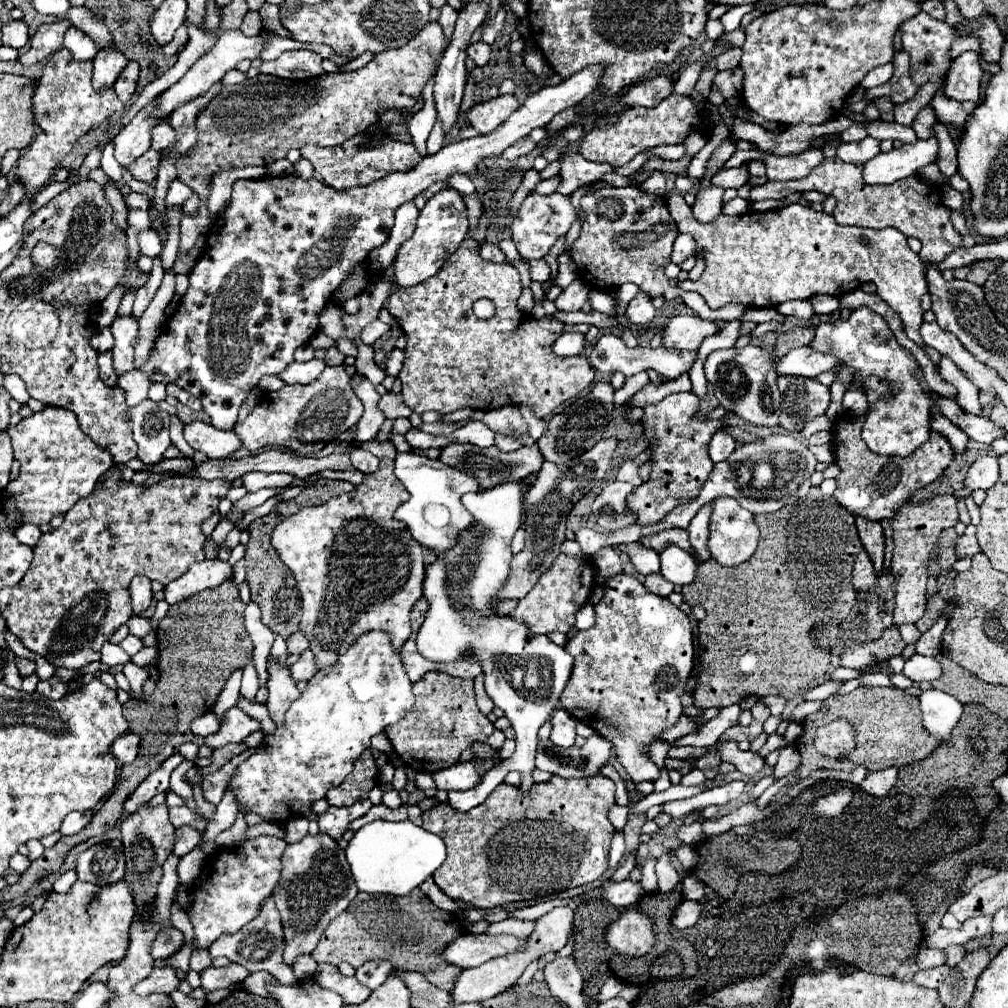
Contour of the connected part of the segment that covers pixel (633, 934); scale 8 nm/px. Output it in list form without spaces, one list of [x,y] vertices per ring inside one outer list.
[[[623,909],[623,915],[607,929],[607,943],[623,955],[645,955],[653,947],[653,921],[637,909]]]

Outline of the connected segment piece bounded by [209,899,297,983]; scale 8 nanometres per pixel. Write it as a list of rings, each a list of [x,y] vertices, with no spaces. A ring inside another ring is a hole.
[[[273,899],[265,901],[261,913],[257,915],[257,919],[253,919],[253,923],[245,925],[245,929],[241,929],[235,935],[225,935],[221,939],[217,939],[211,947],[209,947],[209,955],[215,957],[227,957],[229,961],[247,967],[249,971],[267,971],[271,973],[277,981],[281,983],[293,983],[297,981],[295,973],[291,971],[289,965],[285,965],[283,961],[283,949],[285,949],[285,937],[283,937],[283,925],[281,925],[281,917],[279,911],[273,903]]]

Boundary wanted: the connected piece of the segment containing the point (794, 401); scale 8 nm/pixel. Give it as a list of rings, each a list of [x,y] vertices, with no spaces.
[[[779,375],[777,387],[783,395],[779,425],[795,435],[805,427],[805,423],[823,415],[831,403],[829,387],[821,385],[817,379]]]

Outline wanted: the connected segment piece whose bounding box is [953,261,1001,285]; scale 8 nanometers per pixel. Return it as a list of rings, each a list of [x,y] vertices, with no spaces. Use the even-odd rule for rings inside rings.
[[[979,261],[977,265],[969,265],[969,269],[955,269],[953,271],[953,277],[955,279],[971,281],[975,285],[983,285],[985,279],[989,277],[989,273],[999,267],[999,263],[1001,261]]]

